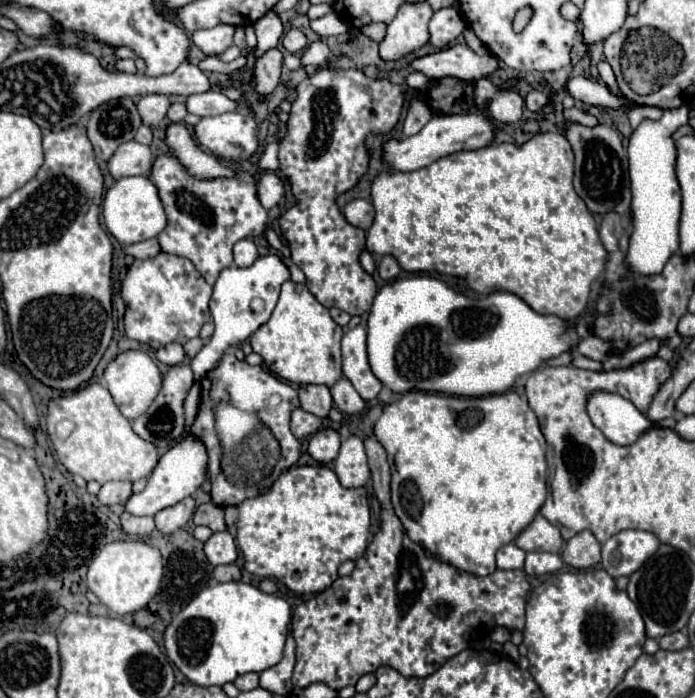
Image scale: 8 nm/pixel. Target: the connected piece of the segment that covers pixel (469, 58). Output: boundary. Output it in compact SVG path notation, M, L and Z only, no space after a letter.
M455 44L427 54L423 58L415 58L411 66L413 70L425 74L431 80L443 76L457 76L459 80L477 82L479 78L493 74L493 70L497 68L497 58L493 54L477 56L465 44Z

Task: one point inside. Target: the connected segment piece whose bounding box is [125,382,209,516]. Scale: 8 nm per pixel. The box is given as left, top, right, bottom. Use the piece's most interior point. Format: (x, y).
(182, 469)

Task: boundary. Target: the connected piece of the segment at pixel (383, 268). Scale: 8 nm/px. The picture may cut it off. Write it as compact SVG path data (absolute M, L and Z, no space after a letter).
M383 256L379 260L379 264L377 264L377 272L379 272L383 282L391 282L393 278L397 278L401 268L399 268L399 264L397 264L397 260L393 256Z

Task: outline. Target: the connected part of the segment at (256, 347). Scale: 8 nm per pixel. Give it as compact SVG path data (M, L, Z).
M287 280L281 288L279 302L277 302L269 322L265 322L251 336L249 342L253 346L253 352L257 352L263 358L267 370L277 374L279 378L283 378L287 382L293 382L293 384L333 386L341 378L341 338L343 338L343 328L333 322L333 318L329 316L329 310L315 300L315 296L307 290L307 286L297 284L293 280Z

